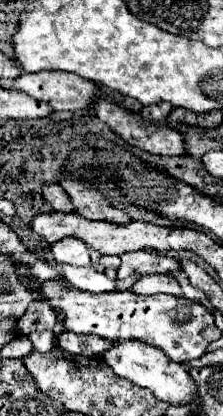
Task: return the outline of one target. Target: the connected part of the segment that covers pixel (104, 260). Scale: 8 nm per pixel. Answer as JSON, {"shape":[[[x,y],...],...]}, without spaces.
{"shape":[[[91,249],[91,263],[93,263],[93,265],[97,265],[97,267],[101,267],[101,269],[105,269],[105,267],[109,267],[109,265],[119,267],[121,259],[119,259],[117,255],[103,255],[103,253],[99,253],[99,251]]]}

